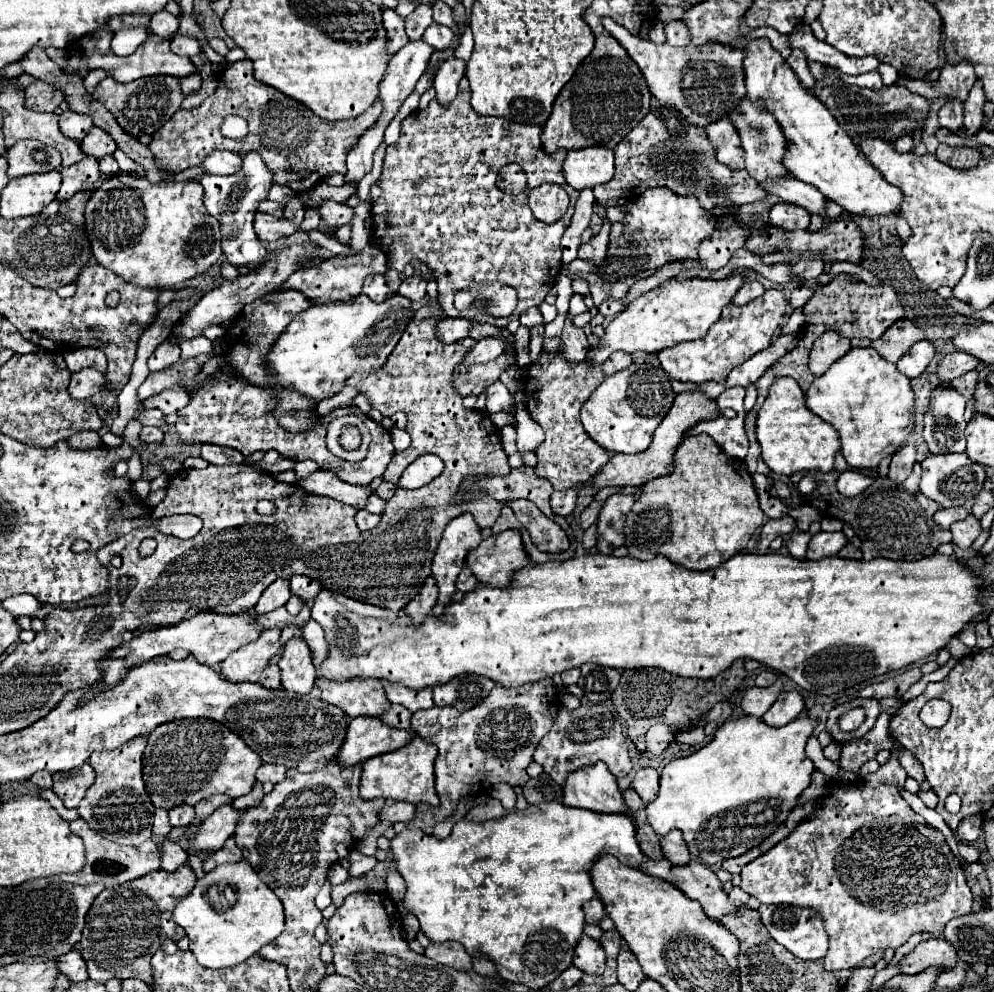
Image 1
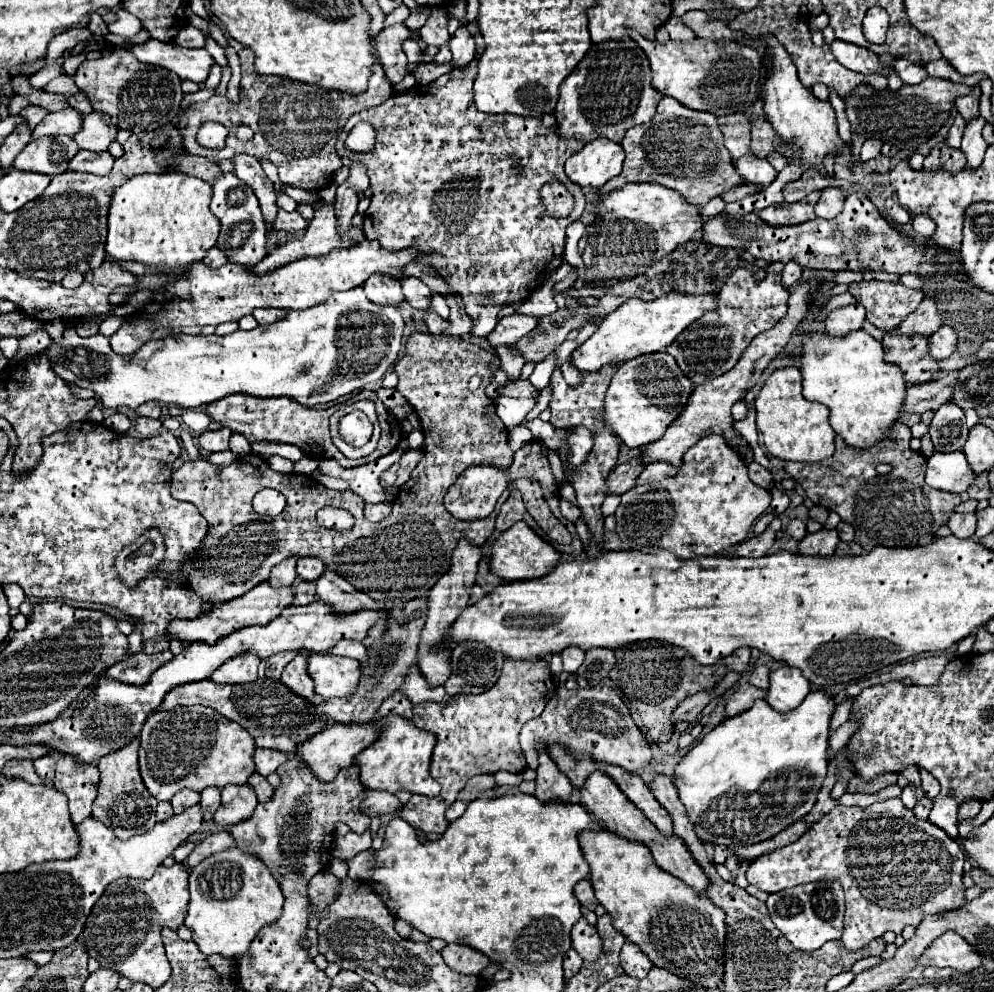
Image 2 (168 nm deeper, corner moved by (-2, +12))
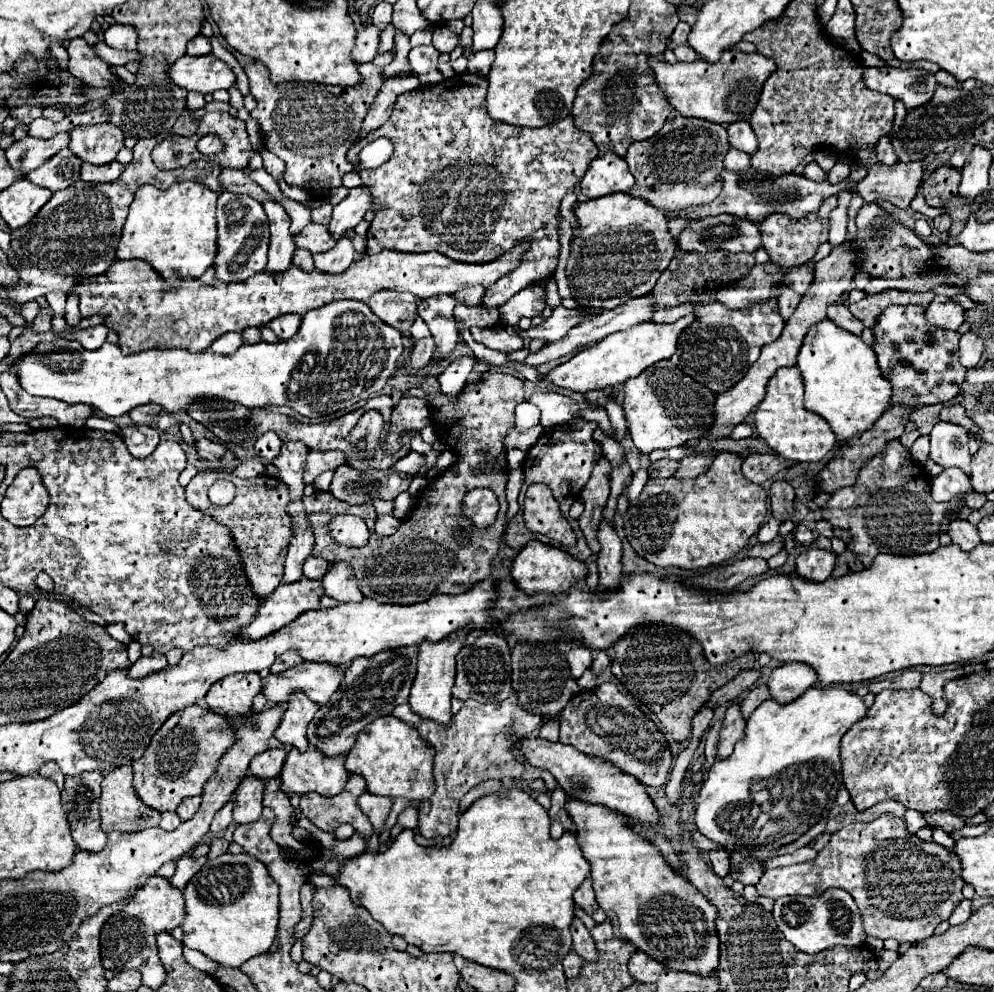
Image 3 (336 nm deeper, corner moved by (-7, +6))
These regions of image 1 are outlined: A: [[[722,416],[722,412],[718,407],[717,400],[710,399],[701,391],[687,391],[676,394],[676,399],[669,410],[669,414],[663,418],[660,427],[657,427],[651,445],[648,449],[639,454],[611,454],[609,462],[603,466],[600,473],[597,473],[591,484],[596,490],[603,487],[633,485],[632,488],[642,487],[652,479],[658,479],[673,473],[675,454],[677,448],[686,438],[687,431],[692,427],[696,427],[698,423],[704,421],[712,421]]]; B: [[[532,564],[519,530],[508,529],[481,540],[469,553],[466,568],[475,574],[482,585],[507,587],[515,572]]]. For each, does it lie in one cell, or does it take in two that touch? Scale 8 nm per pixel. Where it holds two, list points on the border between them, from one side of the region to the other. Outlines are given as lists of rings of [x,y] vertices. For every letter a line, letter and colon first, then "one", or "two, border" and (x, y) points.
A: one
B: one

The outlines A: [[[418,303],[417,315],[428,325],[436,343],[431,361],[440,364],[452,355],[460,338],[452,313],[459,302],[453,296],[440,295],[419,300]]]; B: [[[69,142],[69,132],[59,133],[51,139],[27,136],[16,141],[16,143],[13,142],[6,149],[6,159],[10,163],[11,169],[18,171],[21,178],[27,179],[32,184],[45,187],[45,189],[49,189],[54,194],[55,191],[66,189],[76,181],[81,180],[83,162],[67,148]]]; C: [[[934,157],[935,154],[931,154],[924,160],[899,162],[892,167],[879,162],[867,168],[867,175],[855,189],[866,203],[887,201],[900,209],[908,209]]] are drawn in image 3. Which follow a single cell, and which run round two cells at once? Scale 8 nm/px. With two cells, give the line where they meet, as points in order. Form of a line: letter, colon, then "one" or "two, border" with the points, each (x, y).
A: one
B: two, border (66, 148), (60, 149), (42, 164), (32, 169), (26, 177)
C: one

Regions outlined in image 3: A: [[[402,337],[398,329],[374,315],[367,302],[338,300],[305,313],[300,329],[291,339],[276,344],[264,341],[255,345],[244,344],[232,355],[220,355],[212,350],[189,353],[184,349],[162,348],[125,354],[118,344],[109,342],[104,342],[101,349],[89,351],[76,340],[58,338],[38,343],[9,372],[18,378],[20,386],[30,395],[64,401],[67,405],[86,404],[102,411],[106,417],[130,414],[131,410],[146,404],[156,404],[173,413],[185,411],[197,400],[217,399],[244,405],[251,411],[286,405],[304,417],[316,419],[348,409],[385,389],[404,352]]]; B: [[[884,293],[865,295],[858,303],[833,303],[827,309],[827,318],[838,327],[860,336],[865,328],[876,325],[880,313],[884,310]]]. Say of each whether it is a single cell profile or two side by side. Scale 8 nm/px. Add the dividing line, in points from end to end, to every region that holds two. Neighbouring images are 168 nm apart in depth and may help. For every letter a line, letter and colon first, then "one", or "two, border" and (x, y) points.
A: one
B: two, border (848, 304), (851, 313), (864, 328)

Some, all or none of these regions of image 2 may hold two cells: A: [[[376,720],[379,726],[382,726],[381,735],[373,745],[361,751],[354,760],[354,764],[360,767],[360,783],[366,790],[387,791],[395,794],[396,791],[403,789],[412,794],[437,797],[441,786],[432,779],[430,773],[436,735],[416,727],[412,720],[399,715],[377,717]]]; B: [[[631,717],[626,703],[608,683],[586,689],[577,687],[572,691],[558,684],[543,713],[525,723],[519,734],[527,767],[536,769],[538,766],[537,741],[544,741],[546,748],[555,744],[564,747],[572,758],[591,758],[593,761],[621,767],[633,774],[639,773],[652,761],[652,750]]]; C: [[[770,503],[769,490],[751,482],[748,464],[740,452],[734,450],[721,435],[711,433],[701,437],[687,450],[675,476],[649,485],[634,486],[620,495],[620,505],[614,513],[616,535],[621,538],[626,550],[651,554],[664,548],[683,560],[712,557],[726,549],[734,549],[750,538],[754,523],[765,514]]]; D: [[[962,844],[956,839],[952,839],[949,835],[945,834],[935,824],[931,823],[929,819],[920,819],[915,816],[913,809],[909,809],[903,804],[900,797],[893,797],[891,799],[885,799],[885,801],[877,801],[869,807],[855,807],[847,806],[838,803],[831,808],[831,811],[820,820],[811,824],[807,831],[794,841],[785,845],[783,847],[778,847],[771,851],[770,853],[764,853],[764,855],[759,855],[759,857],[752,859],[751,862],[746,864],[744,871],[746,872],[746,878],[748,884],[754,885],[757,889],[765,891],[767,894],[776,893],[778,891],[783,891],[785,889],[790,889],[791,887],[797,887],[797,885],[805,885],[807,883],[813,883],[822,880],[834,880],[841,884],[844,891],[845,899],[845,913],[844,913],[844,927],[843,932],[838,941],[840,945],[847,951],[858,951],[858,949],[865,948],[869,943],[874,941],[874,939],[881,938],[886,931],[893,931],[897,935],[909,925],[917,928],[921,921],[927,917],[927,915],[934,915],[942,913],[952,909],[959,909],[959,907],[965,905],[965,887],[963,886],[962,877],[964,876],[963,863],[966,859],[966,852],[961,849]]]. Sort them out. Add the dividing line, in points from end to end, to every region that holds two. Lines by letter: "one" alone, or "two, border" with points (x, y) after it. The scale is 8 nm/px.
A: one
B: one
C: one
D: one

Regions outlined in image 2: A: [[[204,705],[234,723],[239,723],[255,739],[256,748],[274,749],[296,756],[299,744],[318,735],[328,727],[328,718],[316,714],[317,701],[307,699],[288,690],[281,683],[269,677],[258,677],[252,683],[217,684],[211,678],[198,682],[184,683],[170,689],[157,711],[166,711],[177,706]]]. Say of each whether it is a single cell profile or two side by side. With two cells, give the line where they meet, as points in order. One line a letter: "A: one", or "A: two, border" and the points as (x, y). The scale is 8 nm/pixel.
A: one

